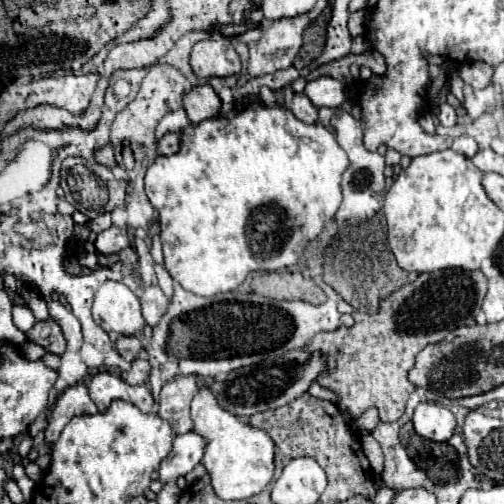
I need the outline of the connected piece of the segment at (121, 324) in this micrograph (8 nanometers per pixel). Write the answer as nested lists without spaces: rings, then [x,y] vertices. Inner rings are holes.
[[[104,282],[98,288],[92,316],[106,332],[120,336],[132,336],[146,324],[140,314],[140,300],[122,282]]]

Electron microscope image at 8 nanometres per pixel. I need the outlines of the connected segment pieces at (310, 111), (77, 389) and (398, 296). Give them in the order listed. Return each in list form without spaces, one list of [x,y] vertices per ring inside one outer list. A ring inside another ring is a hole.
[[[304,92],[294,96],[290,110],[294,112],[294,116],[298,116],[298,120],[302,120],[306,124],[314,124],[318,120],[318,108],[310,102],[310,98]]]
[[[74,384],[70,388],[66,388],[52,410],[52,418],[46,426],[46,440],[48,442],[56,442],[60,432],[64,430],[64,426],[80,414],[96,414],[98,408],[96,404],[90,400],[88,396],[88,388],[84,384]]]
[[[446,268],[424,272],[412,284],[382,298],[374,314],[354,312],[356,324],[352,328],[340,326],[334,332],[320,332],[306,346],[310,352],[318,350],[328,356],[328,370],[316,382],[340,396],[338,408],[348,410],[352,420],[358,420],[370,406],[378,408],[382,422],[398,420],[404,414],[408,396],[416,390],[408,380],[414,356],[426,344],[440,342],[448,332],[474,324],[474,316],[482,310],[486,282],[480,270]]]

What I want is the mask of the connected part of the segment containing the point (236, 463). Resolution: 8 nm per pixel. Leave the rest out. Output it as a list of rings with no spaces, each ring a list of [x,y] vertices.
[[[202,388],[192,400],[192,416],[194,416],[194,432],[206,436],[210,444],[206,446],[206,456],[202,464],[206,466],[214,492],[222,500],[242,500],[256,496],[262,492],[274,478],[274,456],[276,444],[262,430],[224,410],[210,388]]]

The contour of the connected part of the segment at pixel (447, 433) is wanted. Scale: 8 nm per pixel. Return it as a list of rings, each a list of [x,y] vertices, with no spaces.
[[[420,402],[414,410],[412,422],[418,436],[434,442],[446,442],[456,430],[454,414],[434,402]]]

